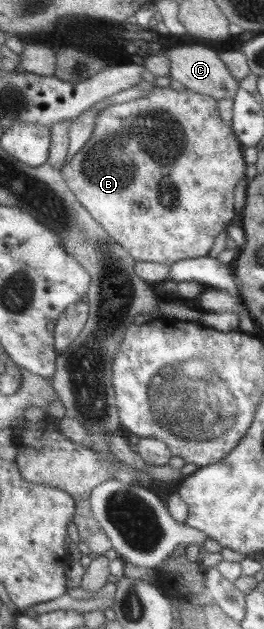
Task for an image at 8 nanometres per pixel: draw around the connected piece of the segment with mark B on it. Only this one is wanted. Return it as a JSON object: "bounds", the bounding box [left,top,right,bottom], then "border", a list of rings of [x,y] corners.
{"bounds":[59,87,245,265],"border":[[[153,87],[146,96],[134,98],[120,104],[104,107],[96,116],[90,136],[82,144],[72,158],[59,168],[68,190],[78,202],[90,213],[96,223],[102,227],[111,239],[114,239],[136,261],[171,265],[180,259],[203,257],[208,254],[214,237],[224,231],[232,223],[234,208],[232,207],[232,190],[237,180],[244,177],[245,162],[241,153],[242,146],[237,141],[233,130],[221,119],[216,100],[210,96],[200,95],[190,90],[176,92],[169,88]]]}

